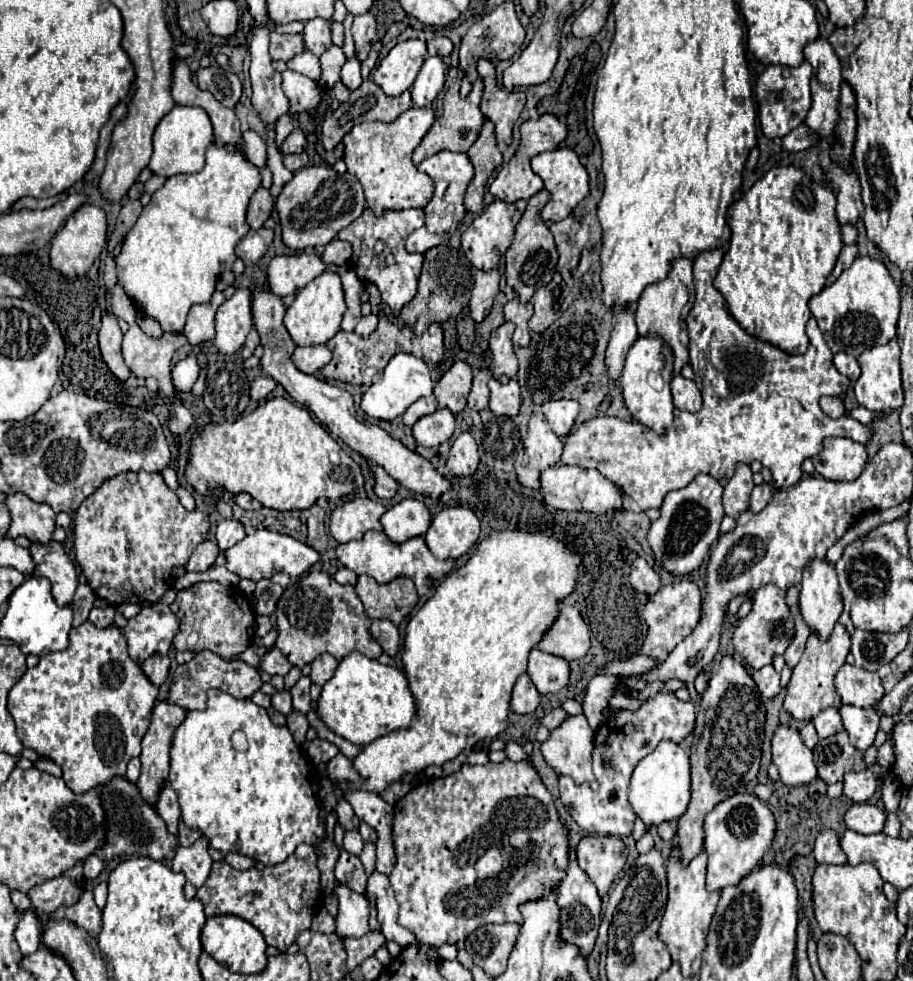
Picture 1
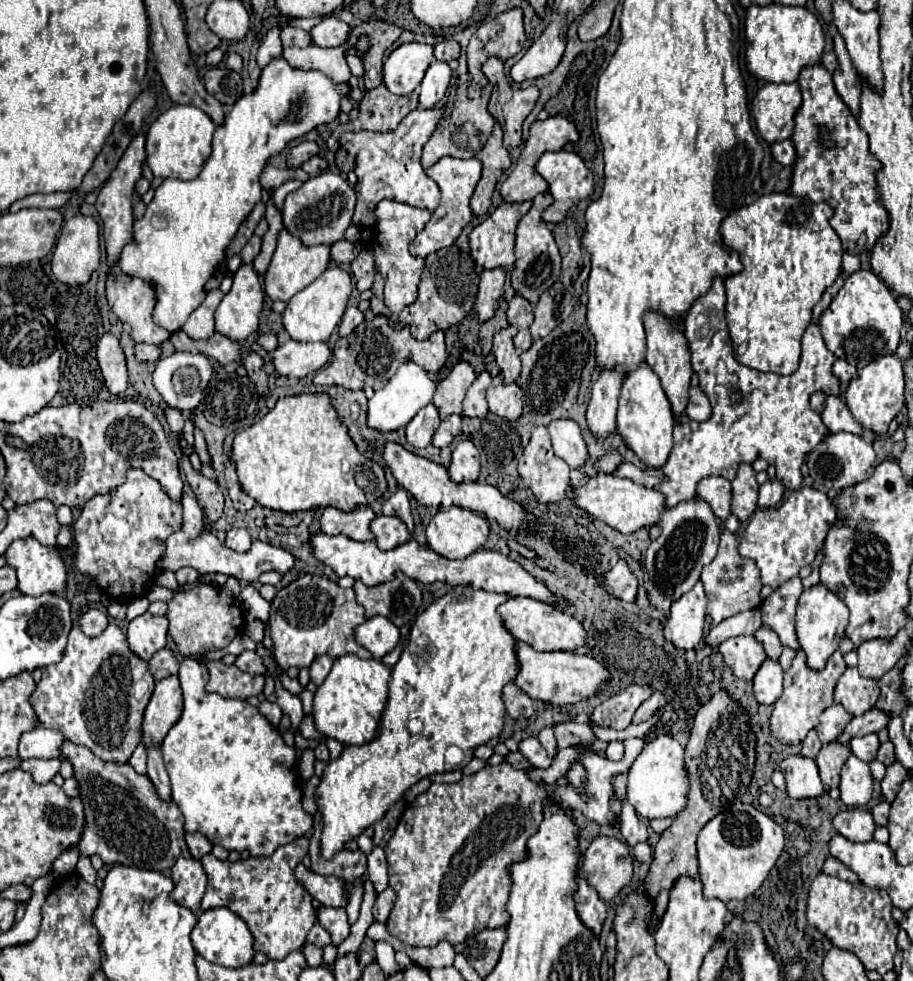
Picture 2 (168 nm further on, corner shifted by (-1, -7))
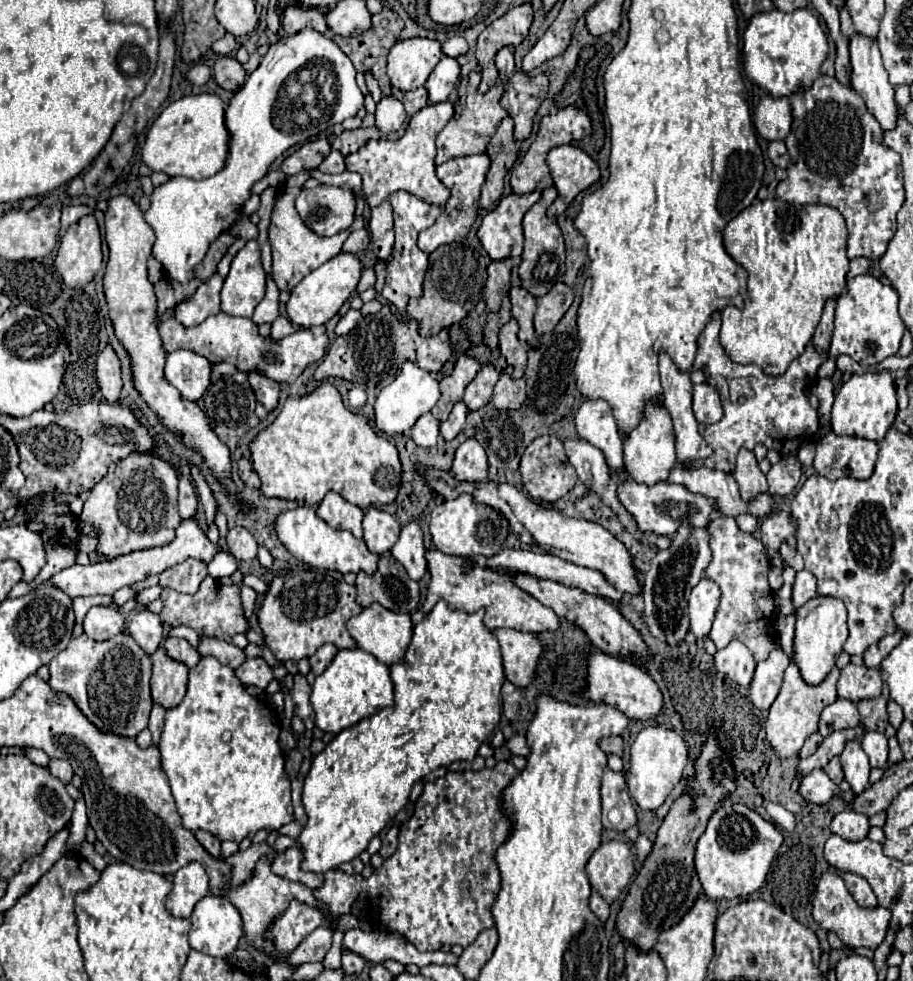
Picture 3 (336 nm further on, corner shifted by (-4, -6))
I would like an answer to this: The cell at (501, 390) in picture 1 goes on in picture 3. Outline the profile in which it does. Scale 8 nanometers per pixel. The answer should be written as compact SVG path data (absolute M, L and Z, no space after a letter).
M500 374L500 380L494 386L492 404L498 410L518 410L526 400L524 380L512 380L508 374Z

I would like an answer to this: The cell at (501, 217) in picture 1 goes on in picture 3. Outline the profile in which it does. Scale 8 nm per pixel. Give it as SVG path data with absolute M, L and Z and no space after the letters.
M540 192L526 196L510 194L502 198L490 214L484 216L478 228L478 240L492 260L518 258L522 254L522 218L538 198Z

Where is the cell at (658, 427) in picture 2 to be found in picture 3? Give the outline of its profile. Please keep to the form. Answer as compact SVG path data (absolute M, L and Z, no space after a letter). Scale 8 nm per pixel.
M646 402L642 410L642 420L636 428L632 428L624 436L624 466L632 480L640 484L654 486L668 478L668 472L676 464L676 450L674 450L674 428L670 414L662 402Z

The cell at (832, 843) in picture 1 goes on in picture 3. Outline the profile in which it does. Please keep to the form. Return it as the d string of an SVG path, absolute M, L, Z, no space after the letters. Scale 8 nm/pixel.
M836 870L836 874L842 876L842 880L846 882L848 890L850 890L850 894L854 896L854 900L856 900L860 906L870 908L870 906L876 906L876 904L878 904L876 896L874 896L874 892L872 892L872 888L870 888L870 884L868 884L862 876L856 876L856 874L852 874L852 872L840 872L840 870Z

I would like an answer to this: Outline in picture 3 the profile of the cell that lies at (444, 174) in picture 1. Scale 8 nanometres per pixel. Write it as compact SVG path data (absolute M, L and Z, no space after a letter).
M476 154L476 156L462 156L462 158L452 158L444 164L440 164L436 168L436 174L440 178L440 182L450 190L450 198L442 208L442 214L438 216L438 220L420 234L418 238L418 248L422 248L422 252L430 254L434 252L438 246L442 244L452 244L452 242L460 242L466 238L468 230L472 228L472 224L476 222L476 214L478 214L478 198L480 198L480 188L484 184L484 178L488 174L490 168L490 160L486 154Z

